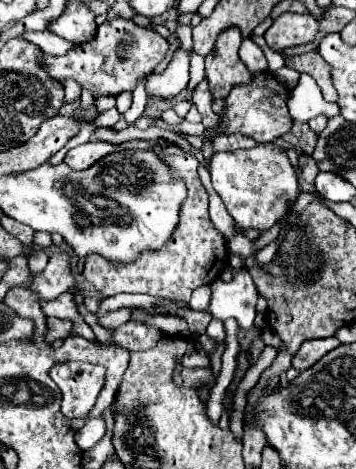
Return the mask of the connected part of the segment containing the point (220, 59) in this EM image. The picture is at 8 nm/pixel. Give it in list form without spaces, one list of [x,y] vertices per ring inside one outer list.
[[[234,26],[222,30],[212,52],[206,56],[206,78],[210,82],[214,98],[226,98],[234,86],[250,80],[248,68],[244,66],[244,62],[240,62],[238,56],[242,40],[244,38],[240,30],[236,30]]]

